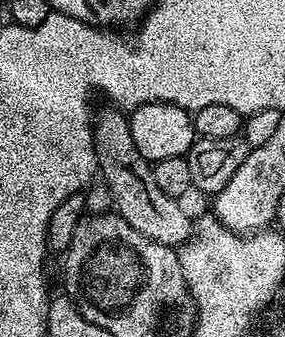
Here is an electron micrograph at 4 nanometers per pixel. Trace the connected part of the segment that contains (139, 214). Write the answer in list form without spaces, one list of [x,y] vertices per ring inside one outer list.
[[[106,107],[99,117],[97,114],[93,118],[92,124],[94,127],[94,150],[98,160],[97,172],[100,174],[101,180],[106,183],[108,191],[111,192],[114,200],[113,208],[118,216],[124,219],[124,223],[136,227],[136,231],[140,231],[140,235],[144,235],[156,243],[171,247],[181,247],[187,244],[192,237],[192,217],[189,217],[178,206],[181,205],[179,198],[169,197],[164,195],[164,191],[160,191],[159,185],[156,184],[153,164],[146,161],[144,155],[140,155],[140,151],[136,151],[136,143],[132,140],[132,127],[127,114],[117,107]]]

